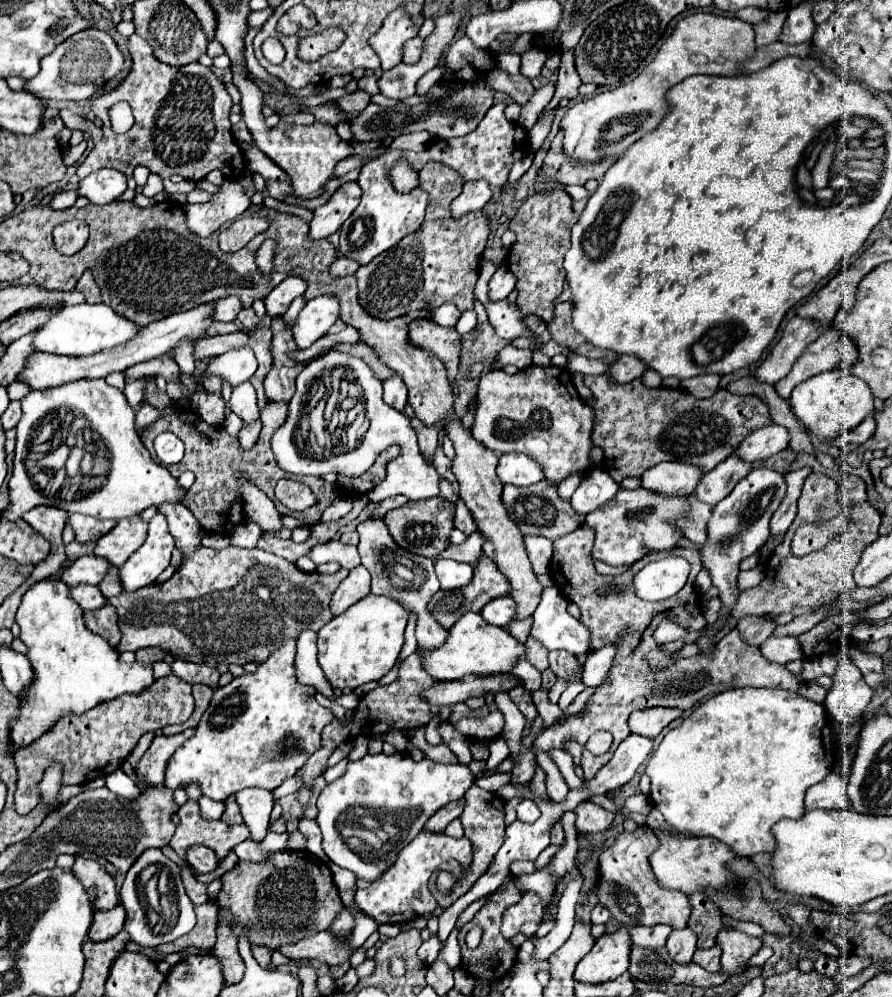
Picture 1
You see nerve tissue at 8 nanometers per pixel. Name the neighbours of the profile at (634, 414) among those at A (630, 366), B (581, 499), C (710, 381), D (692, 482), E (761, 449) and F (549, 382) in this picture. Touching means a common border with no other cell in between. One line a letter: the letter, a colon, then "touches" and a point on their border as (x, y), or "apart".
A: touches (620, 383)
B: touches (613, 479)
C: touches (698, 397)
D: touches (678, 461)
E: touches (750, 433)
F: touches (594, 424)

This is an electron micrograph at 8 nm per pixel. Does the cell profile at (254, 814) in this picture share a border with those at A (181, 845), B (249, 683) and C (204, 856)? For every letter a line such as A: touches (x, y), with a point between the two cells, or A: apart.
A: touches (248, 828)
B: touches (251, 787)
C: apart

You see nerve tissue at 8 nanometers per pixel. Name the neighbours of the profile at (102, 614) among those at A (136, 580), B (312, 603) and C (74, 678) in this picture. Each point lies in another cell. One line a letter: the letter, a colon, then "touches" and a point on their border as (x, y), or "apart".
A: apart
B: touches (118, 622)
C: touches (96, 633)

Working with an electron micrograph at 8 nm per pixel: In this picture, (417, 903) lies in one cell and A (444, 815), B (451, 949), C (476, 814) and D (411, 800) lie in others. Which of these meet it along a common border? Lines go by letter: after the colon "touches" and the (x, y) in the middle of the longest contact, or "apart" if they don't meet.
A: touches (433, 831)
B: apart
C: touches (432, 875)
D: touches (396, 857)

